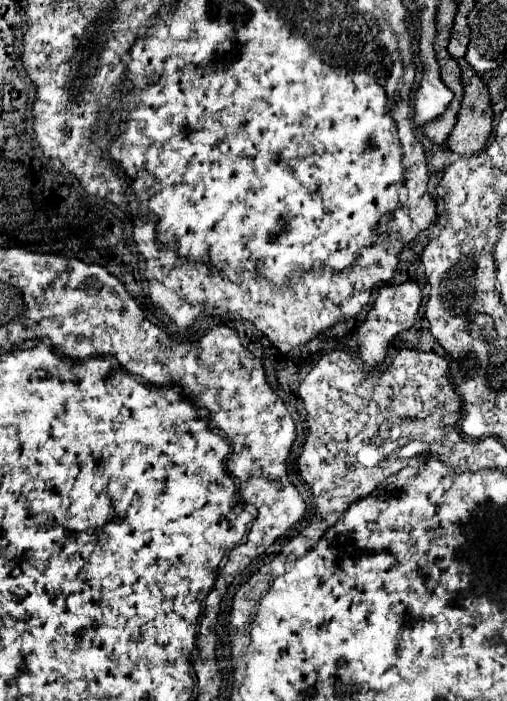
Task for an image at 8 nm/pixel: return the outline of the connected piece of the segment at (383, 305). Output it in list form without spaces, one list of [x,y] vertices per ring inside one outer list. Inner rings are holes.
[[[405,282],[405,284],[399,284],[399,286],[383,284],[383,286],[379,288],[379,296],[377,296],[373,308],[367,312],[367,320],[365,320],[365,322],[361,324],[361,328],[359,328],[361,360],[363,360],[363,364],[365,364],[369,370],[383,364],[383,360],[385,360],[385,356],[387,356],[387,350],[389,350],[393,338],[395,338],[399,332],[409,330],[409,328],[415,326],[421,300],[423,300],[423,292],[421,292],[421,286],[419,286],[417,282]]]

